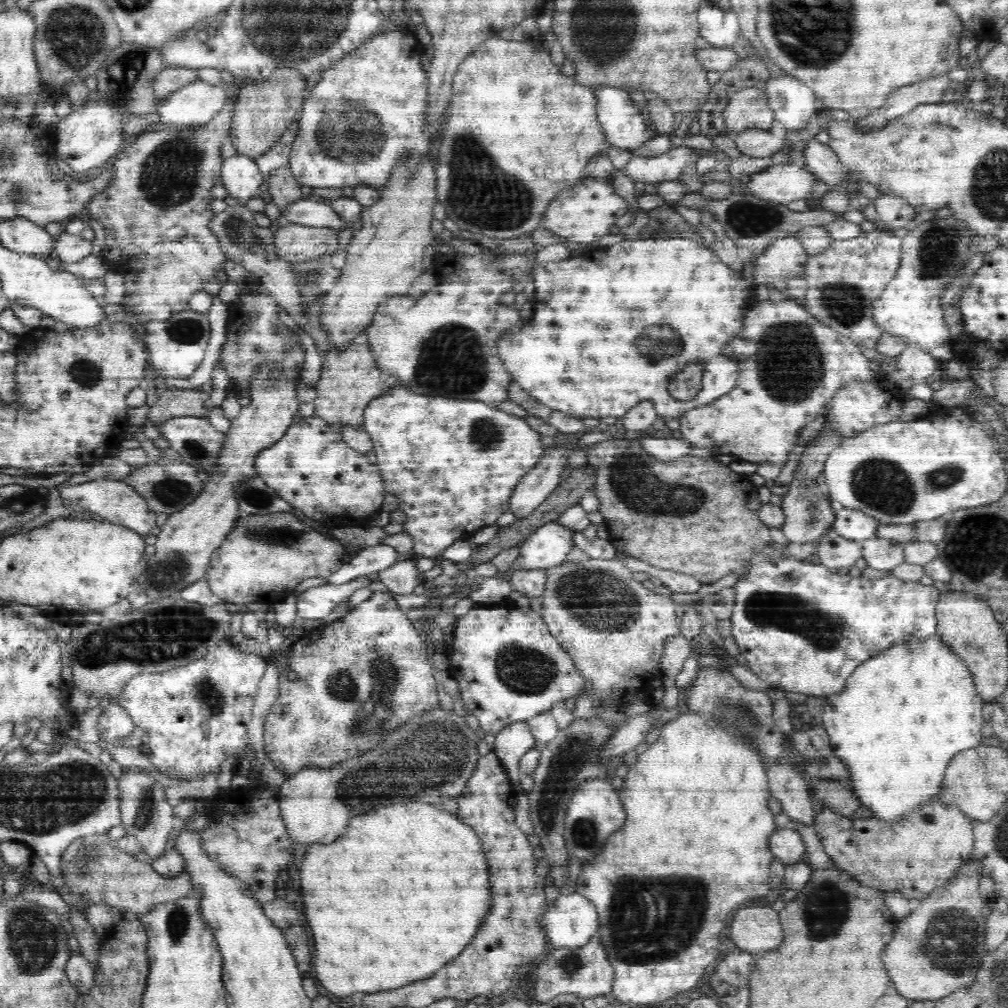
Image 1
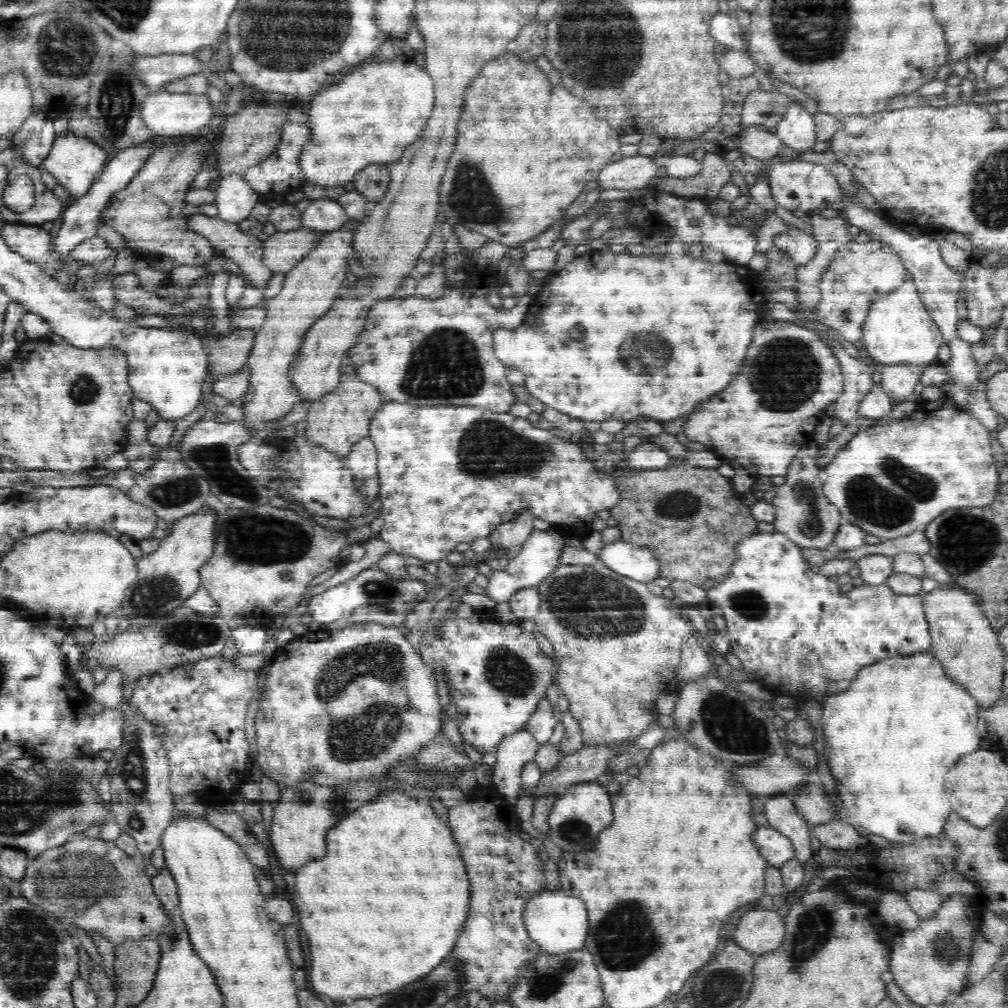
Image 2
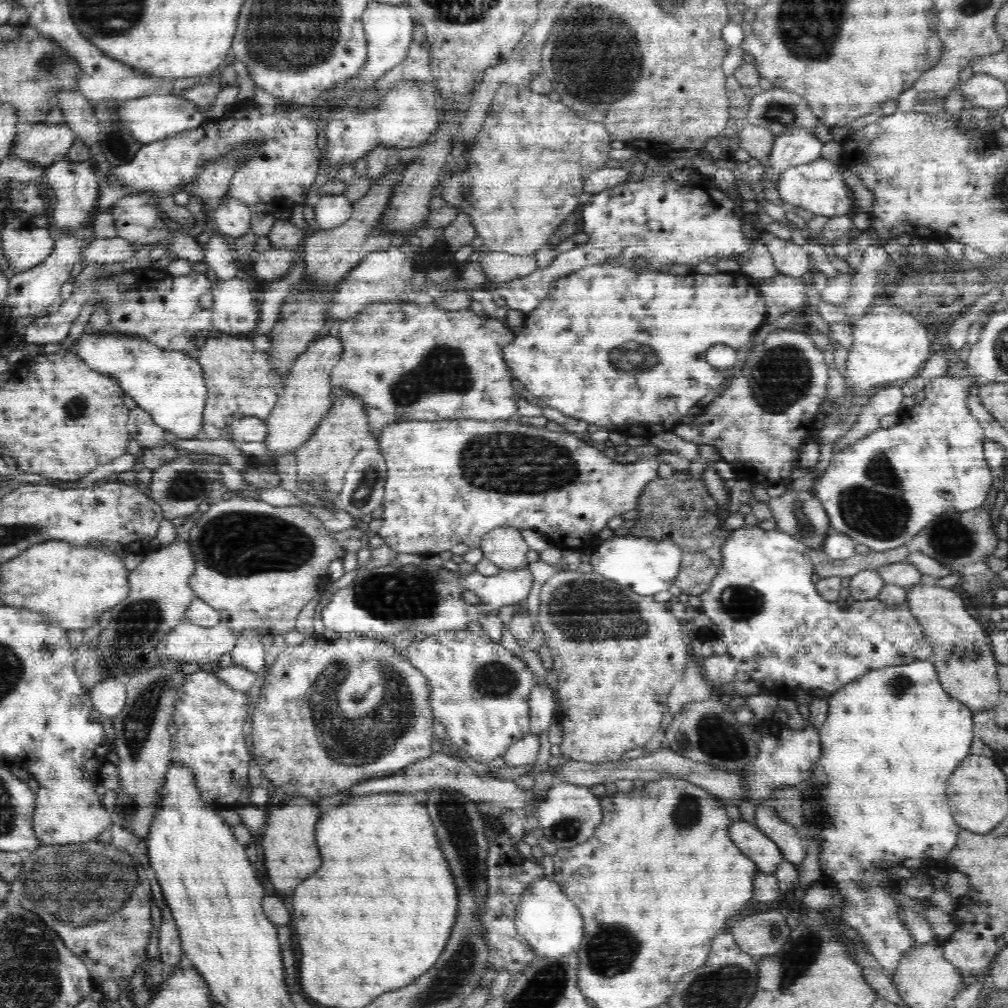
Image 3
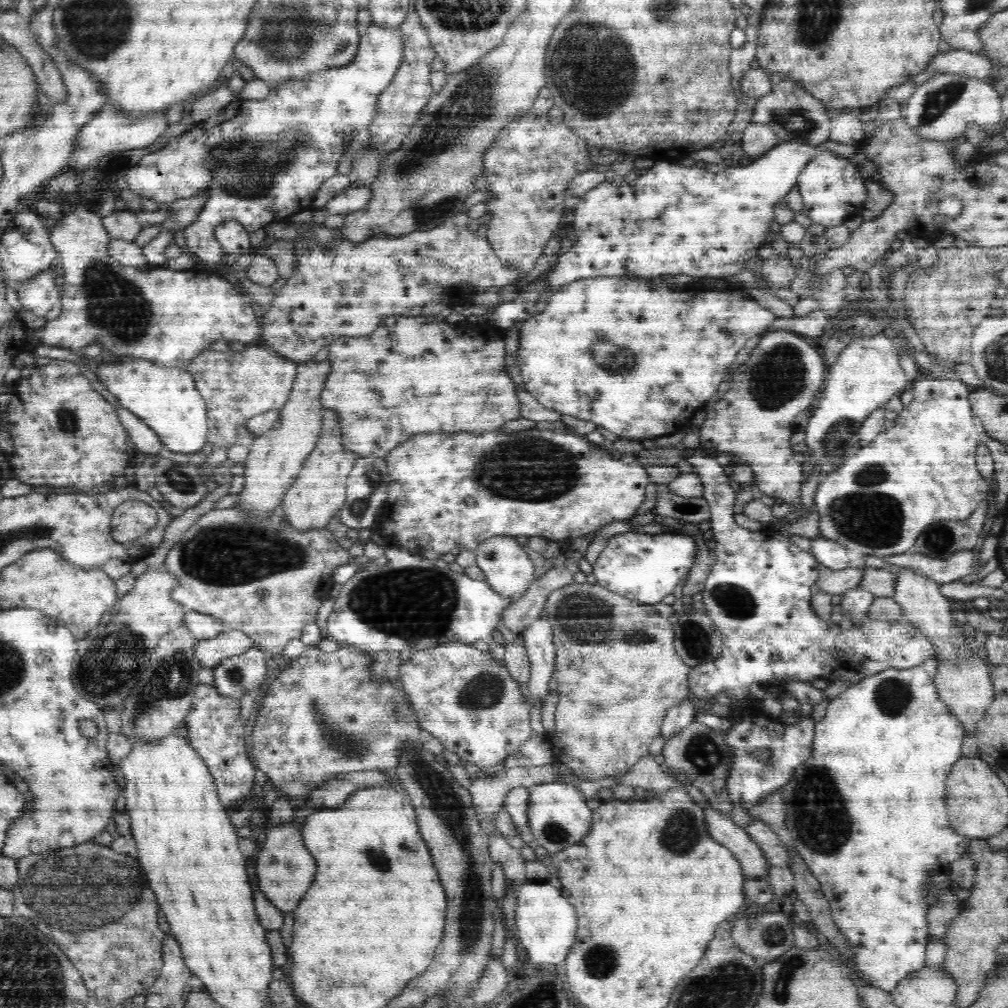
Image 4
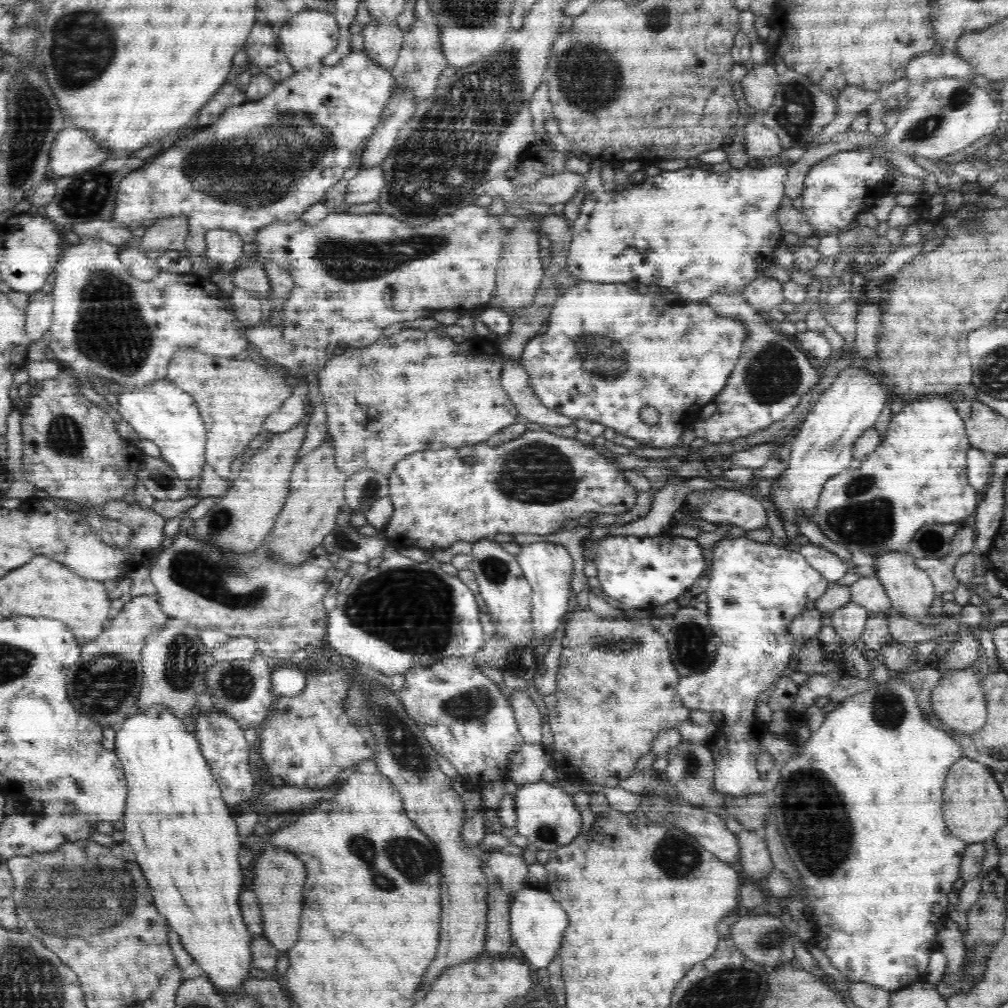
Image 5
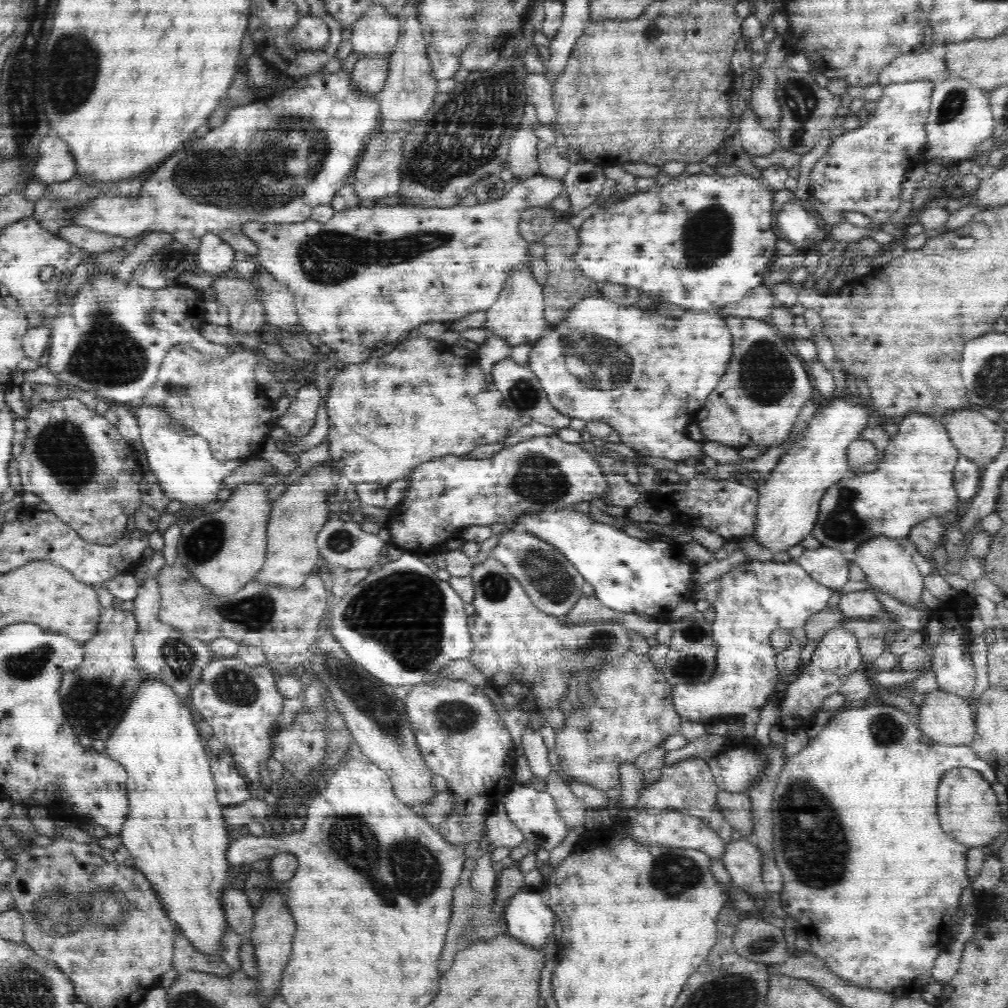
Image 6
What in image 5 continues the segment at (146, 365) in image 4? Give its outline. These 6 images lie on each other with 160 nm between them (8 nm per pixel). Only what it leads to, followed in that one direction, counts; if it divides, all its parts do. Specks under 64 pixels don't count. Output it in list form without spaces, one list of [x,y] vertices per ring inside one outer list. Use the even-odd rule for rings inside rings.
[[[166,378],[154,380],[142,390],[121,390],[117,396],[118,412],[138,432],[140,438],[152,440],[156,444],[161,459],[172,466],[175,475],[181,480],[187,483],[192,477],[202,478],[202,466],[207,462],[207,432],[193,396]]]

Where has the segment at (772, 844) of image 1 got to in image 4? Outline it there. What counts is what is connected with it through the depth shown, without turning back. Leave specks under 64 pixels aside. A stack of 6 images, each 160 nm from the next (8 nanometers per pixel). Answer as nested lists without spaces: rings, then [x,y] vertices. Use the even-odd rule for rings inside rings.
[[[712,808],[704,809],[709,837],[730,849],[739,860],[746,879],[766,879],[770,866],[766,864],[761,848],[748,836],[744,828],[736,825],[730,815]]]

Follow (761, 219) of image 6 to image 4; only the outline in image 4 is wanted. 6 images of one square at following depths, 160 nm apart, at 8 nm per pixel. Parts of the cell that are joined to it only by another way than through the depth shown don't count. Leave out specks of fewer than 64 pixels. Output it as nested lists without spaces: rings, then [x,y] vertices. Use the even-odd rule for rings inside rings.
[[[782,142],[766,154],[753,159],[747,166],[726,168],[724,172],[712,174],[706,169],[684,166],[676,162],[658,161],[634,182],[622,182],[620,186],[605,181],[580,197],[580,202],[572,210],[574,220],[571,226],[578,242],[566,245],[556,264],[548,271],[542,286],[527,283],[520,290],[521,296],[514,301],[503,302],[486,312],[489,327],[505,331],[535,315],[543,297],[552,296],[561,286],[586,278],[598,276],[642,276],[654,278],[662,274],[684,274],[694,278],[719,279],[736,276],[746,268],[748,260],[756,256],[756,249],[768,244],[770,224],[774,220],[775,205],[784,199],[797,184],[798,176],[820,152],[817,146],[801,142]]]

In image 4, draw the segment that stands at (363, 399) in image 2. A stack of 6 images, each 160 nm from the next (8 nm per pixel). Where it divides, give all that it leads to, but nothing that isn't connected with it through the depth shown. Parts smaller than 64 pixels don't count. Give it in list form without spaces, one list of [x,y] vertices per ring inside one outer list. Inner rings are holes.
[[[323,409],[323,423],[320,436],[315,448],[306,460],[302,462],[302,468],[284,495],[280,509],[287,523],[299,532],[318,528],[326,528],[332,518],[337,517],[338,510],[342,508],[346,494],[346,478],[354,466],[358,455],[346,452],[342,447],[341,428],[337,414],[333,410]]]

